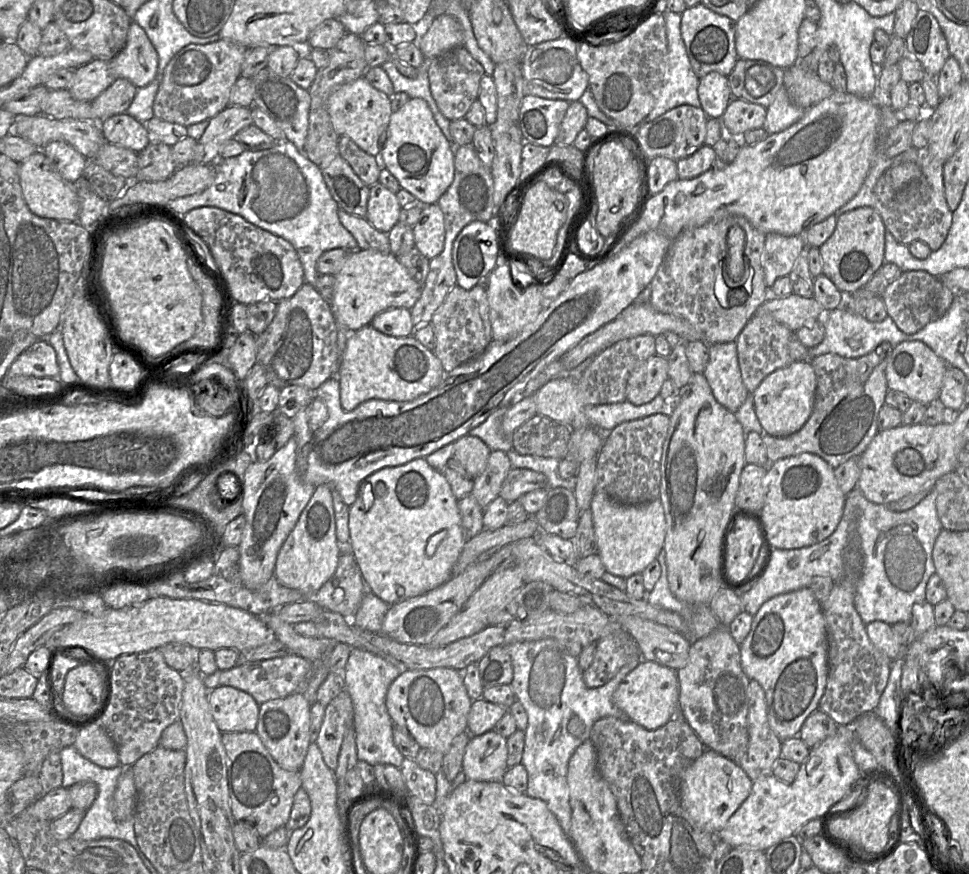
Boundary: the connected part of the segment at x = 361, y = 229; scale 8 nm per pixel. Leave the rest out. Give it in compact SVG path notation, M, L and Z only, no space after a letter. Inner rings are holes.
M340 207L338 216L342 225L357 240L360 249L374 249L382 253L390 252L388 234L377 230L366 217L349 214Z

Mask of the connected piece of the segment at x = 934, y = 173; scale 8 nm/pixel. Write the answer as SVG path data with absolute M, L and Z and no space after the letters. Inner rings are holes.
M913 146L893 158L893 165L902 162L916 163L921 169L920 178L903 189L895 190L887 170L874 187L873 208L881 216L886 230L890 231L899 243L908 246L914 241L922 241L931 251L937 251L947 238L953 215L944 194L944 164L934 158L927 148L917 149Z

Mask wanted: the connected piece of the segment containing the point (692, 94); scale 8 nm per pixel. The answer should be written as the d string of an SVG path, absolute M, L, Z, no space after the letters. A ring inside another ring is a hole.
M672 11L662 12L661 14L663 14L665 19L668 42L666 82L661 88L660 95L651 112L639 124L633 126L632 128L627 128L634 132L638 132L642 125L653 121L675 107L681 105L690 105L696 108L701 107L701 102L698 97L698 85L700 78L698 78L693 71L681 36L681 14Z

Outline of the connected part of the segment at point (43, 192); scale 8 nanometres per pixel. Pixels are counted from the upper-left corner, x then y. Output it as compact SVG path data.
M38 150L19 164L22 195L29 209L42 218L77 222L80 203L76 186L59 174L43 151Z

